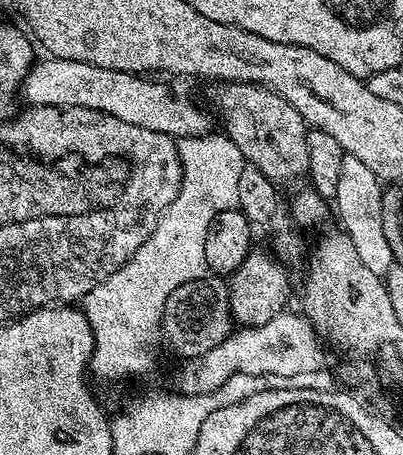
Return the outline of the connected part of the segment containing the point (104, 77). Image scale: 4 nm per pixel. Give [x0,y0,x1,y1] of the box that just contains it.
[20,57,211,140]

